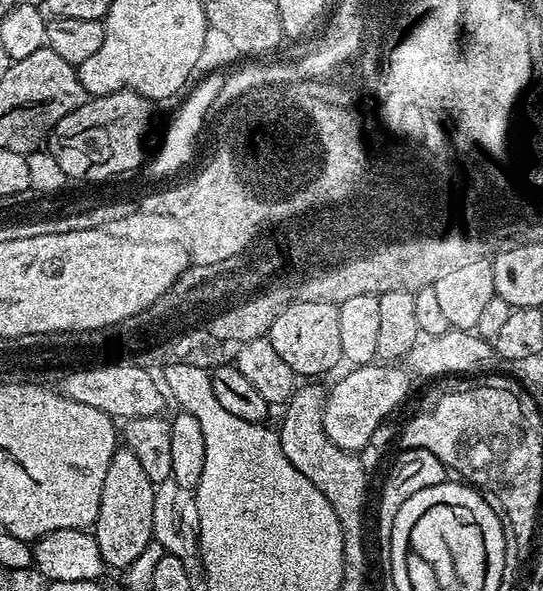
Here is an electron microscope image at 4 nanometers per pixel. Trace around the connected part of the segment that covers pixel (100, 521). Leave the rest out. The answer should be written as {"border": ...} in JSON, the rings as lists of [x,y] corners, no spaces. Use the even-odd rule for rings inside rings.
{"border":[[[118,446],[111,457],[111,465],[107,465],[107,477],[103,477],[103,493],[99,497],[99,517],[93,522],[91,534],[99,545],[99,553],[103,557],[106,568],[124,569],[139,557],[147,545],[154,540],[152,518],[154,516],[155,485],[147,472],[143,470],[135,453],[127,446]]]}

